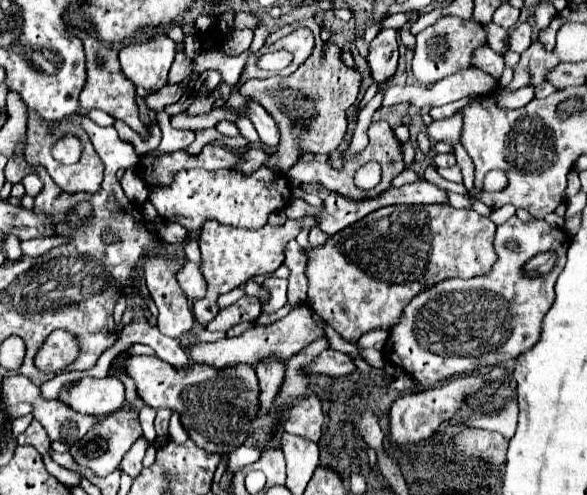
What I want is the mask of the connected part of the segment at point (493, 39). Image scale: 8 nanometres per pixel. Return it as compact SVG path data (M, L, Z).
M487 22L481 24L487 30L487 42L489 46L493 46L495 50L499 50L499 54L503 54L503 38L505 38L505 28L497 26L495 22Z

